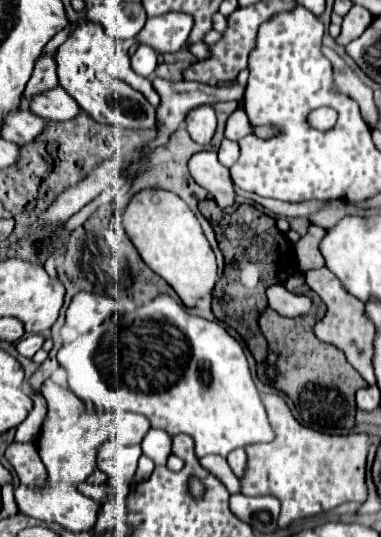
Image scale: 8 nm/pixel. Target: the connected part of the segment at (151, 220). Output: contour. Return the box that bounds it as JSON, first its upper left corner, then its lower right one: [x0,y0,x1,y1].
[124,190,220,308]

